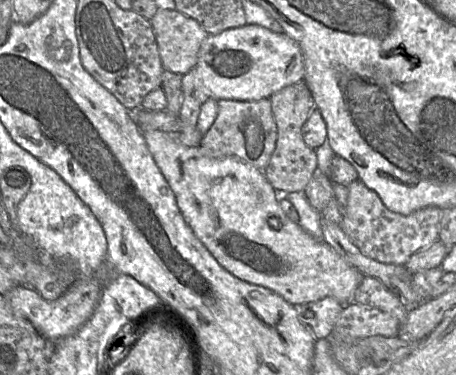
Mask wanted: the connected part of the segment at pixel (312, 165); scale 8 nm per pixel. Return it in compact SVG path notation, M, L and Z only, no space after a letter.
M305 81L289 85L270 97L273 117L277 126L275 149L263 172L275 190L286 193L304 191L318 168L316 150L304 142L302 129L314 110L315 102Z

